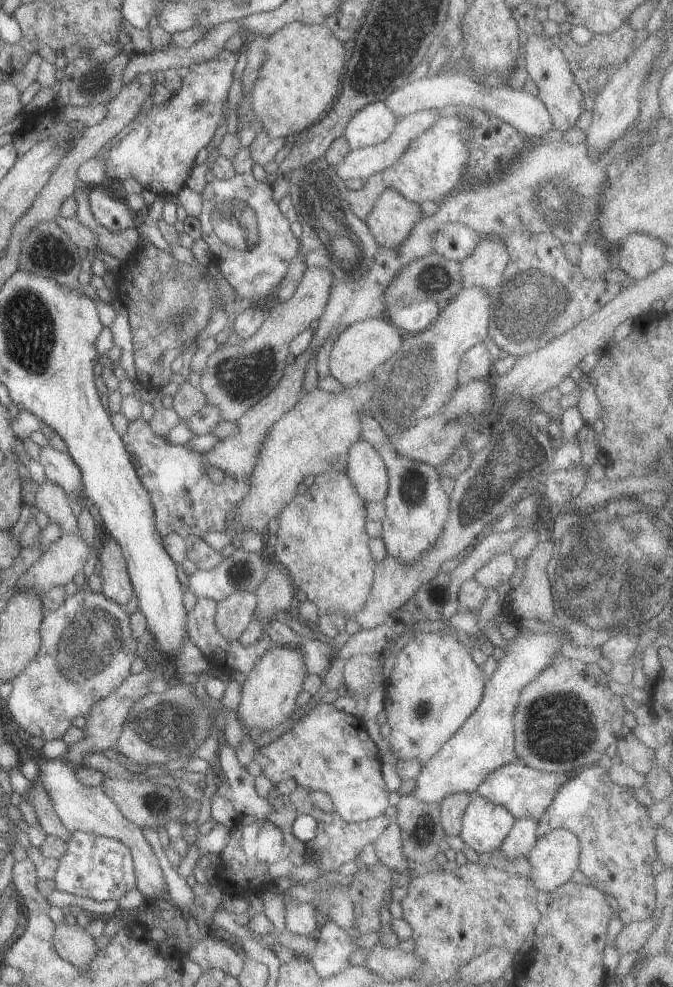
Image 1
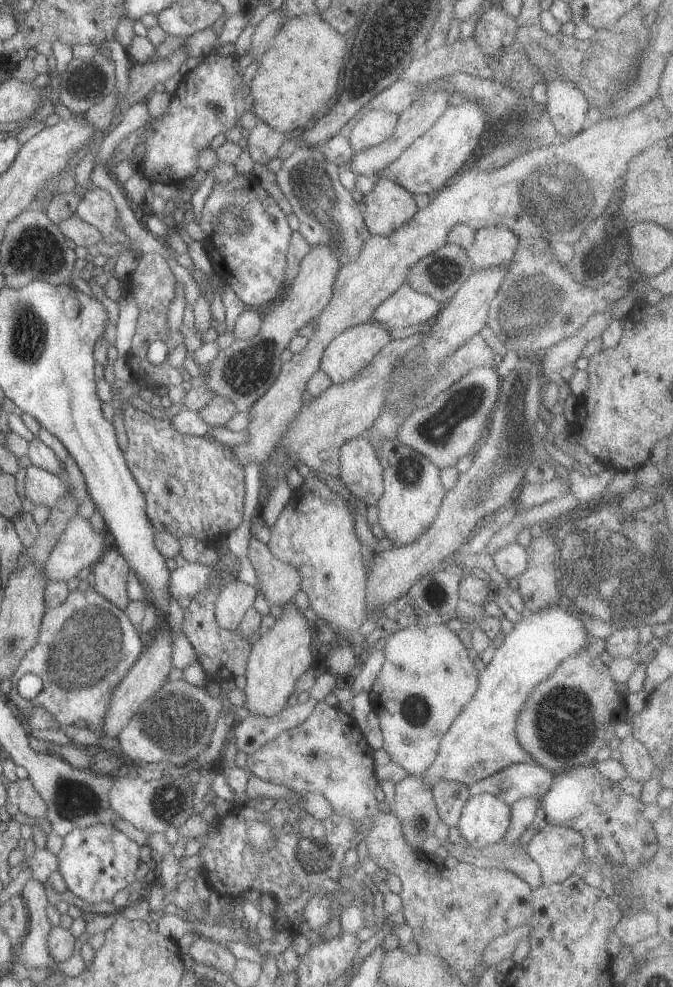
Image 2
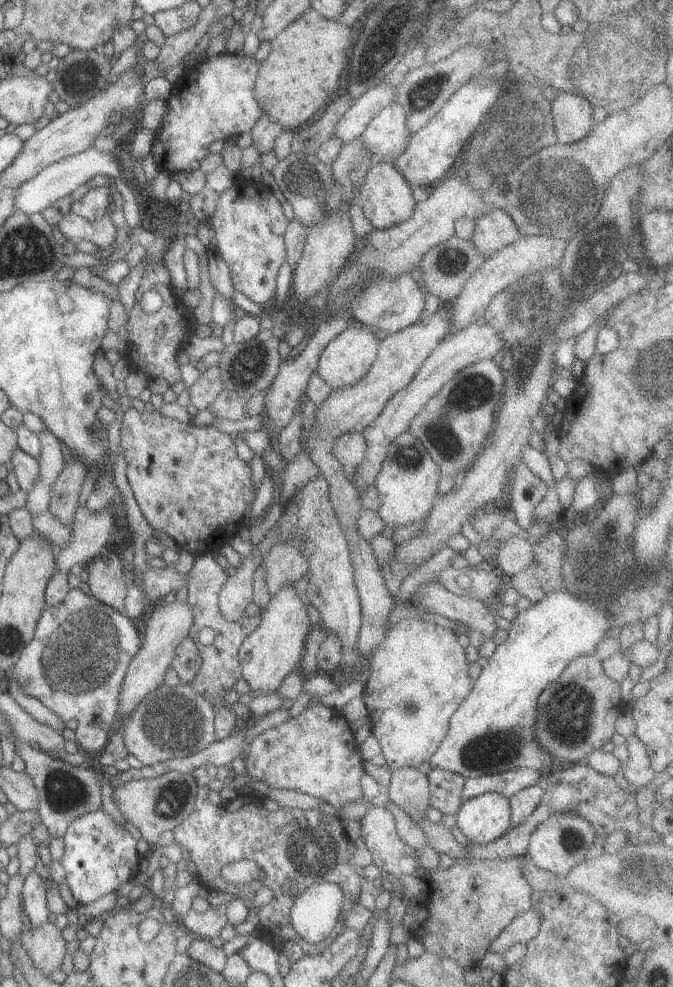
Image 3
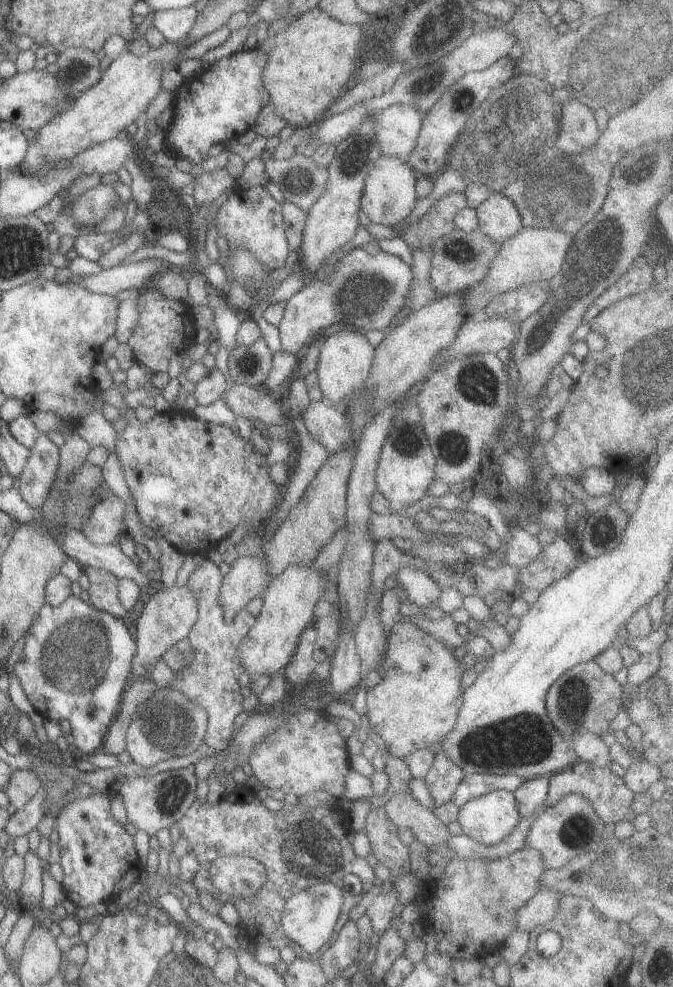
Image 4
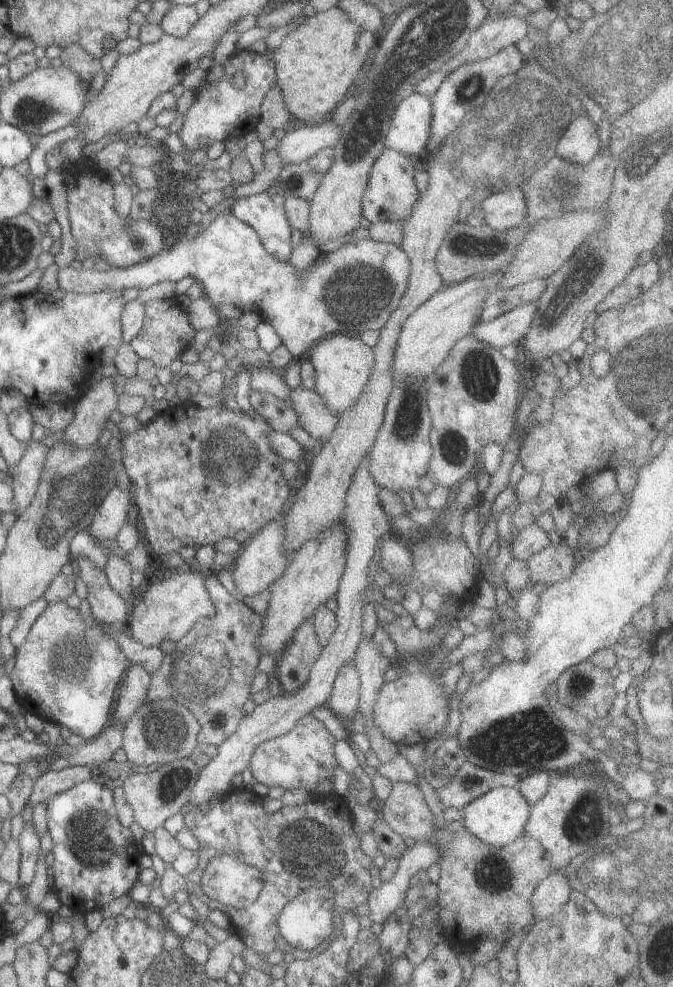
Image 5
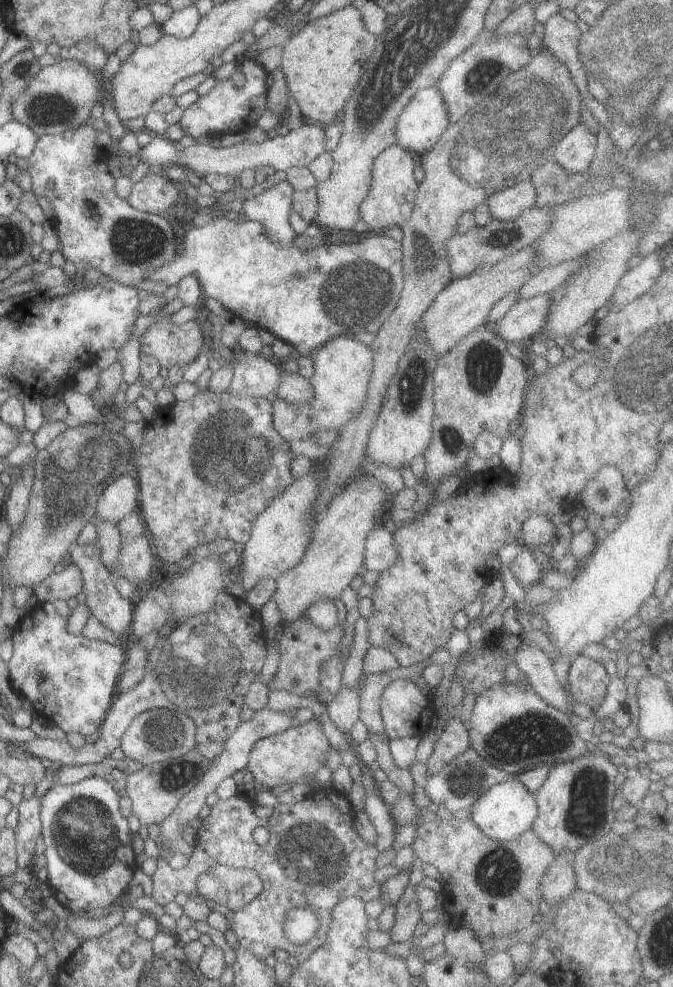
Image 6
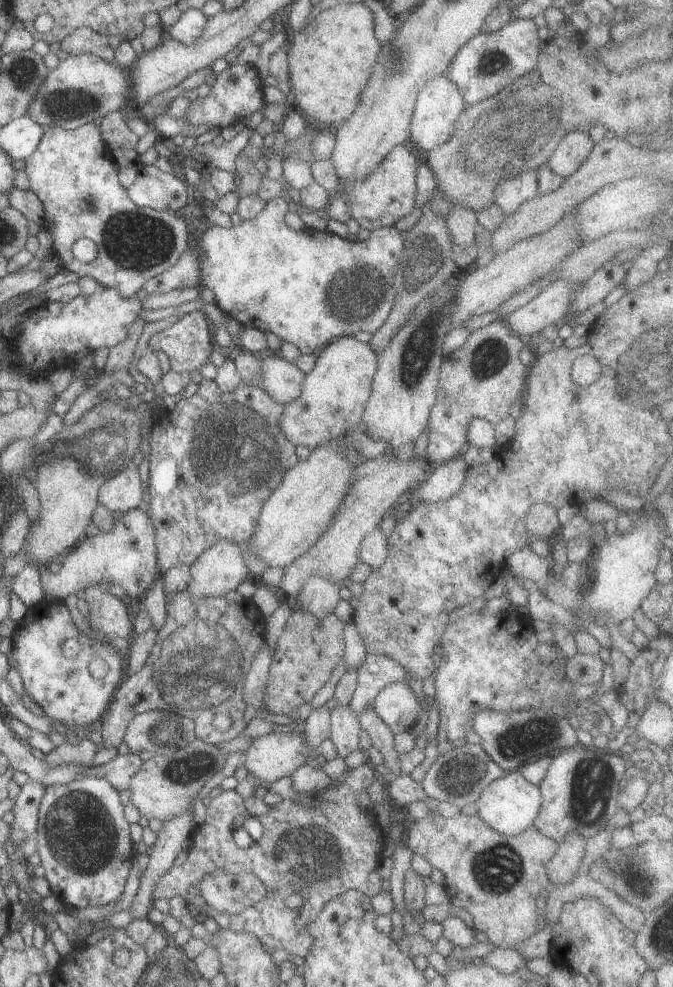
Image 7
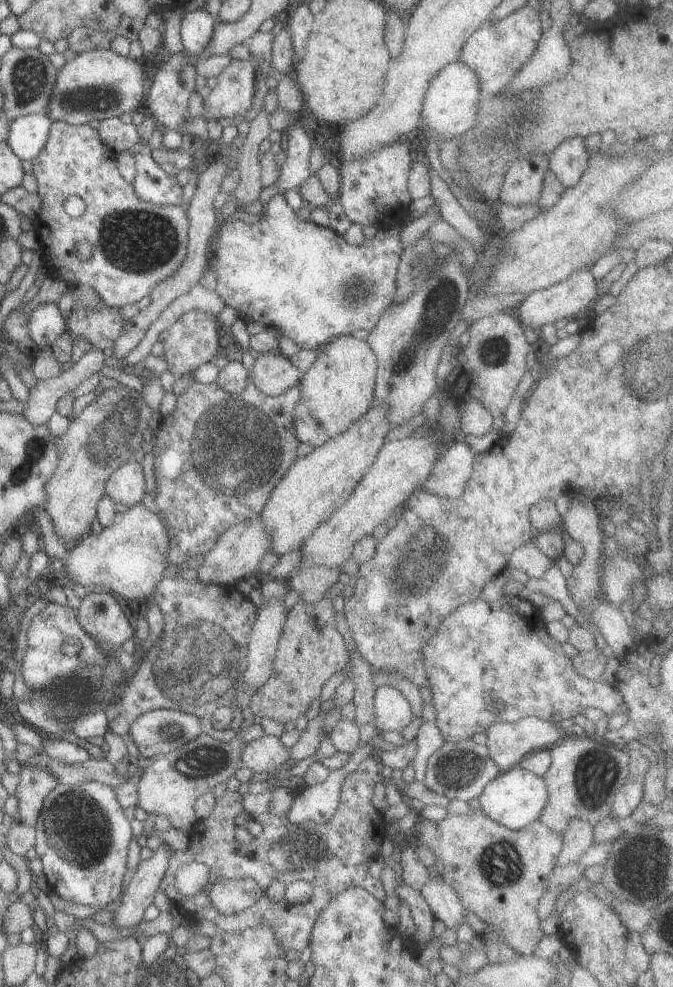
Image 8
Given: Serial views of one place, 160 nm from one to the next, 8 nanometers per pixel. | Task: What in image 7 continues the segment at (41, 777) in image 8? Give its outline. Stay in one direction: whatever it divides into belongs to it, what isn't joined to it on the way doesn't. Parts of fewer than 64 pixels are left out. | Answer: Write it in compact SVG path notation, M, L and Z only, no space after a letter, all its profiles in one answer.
M28 779L14 798L11 824L11 840L19 844L25 836L33 834L38 819L38 806L43 796L44 786Z

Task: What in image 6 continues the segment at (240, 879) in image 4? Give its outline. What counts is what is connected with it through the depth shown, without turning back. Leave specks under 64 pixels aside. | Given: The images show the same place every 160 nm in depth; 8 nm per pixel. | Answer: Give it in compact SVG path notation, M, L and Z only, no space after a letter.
M214 864L202 872L196 880L196 891L201 900L213 902L215 905L245 906L261 892L261 879L251 869L236 869L227 865Z

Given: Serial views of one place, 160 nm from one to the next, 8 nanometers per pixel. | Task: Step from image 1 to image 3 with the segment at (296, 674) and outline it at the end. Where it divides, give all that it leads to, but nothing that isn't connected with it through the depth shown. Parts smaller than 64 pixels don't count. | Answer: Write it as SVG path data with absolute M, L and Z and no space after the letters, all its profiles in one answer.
M293 586L281 587L260 611L260 623L241 641L235 656L239 661L240 677L248 684L251 697L275 693L282 678L298 670L305 639L312 626L307 606L303 597L295 594Z

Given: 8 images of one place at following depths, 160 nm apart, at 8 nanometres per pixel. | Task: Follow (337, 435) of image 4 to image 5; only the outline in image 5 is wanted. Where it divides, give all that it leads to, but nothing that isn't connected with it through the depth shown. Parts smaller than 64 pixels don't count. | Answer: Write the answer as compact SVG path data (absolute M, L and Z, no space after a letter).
M295 387L289 391L289 398L298 425L309 436L325 442L335 428L338 417L328 411L323 399L314 390Z

